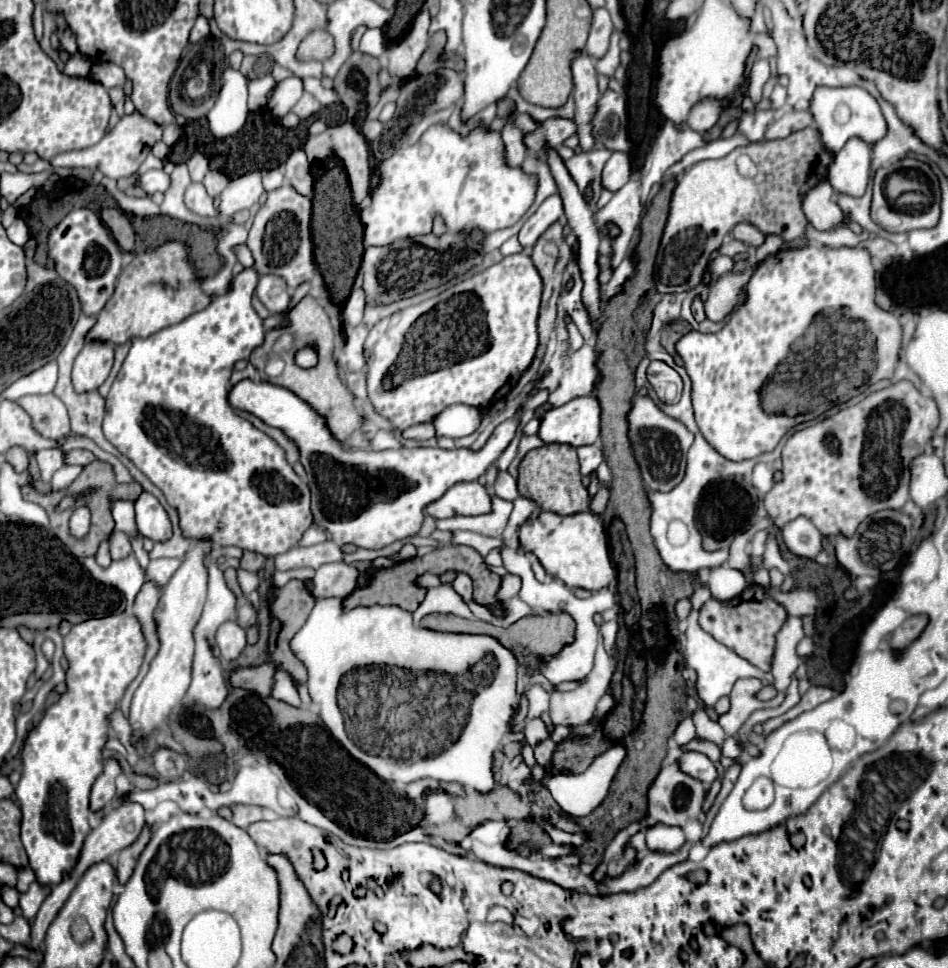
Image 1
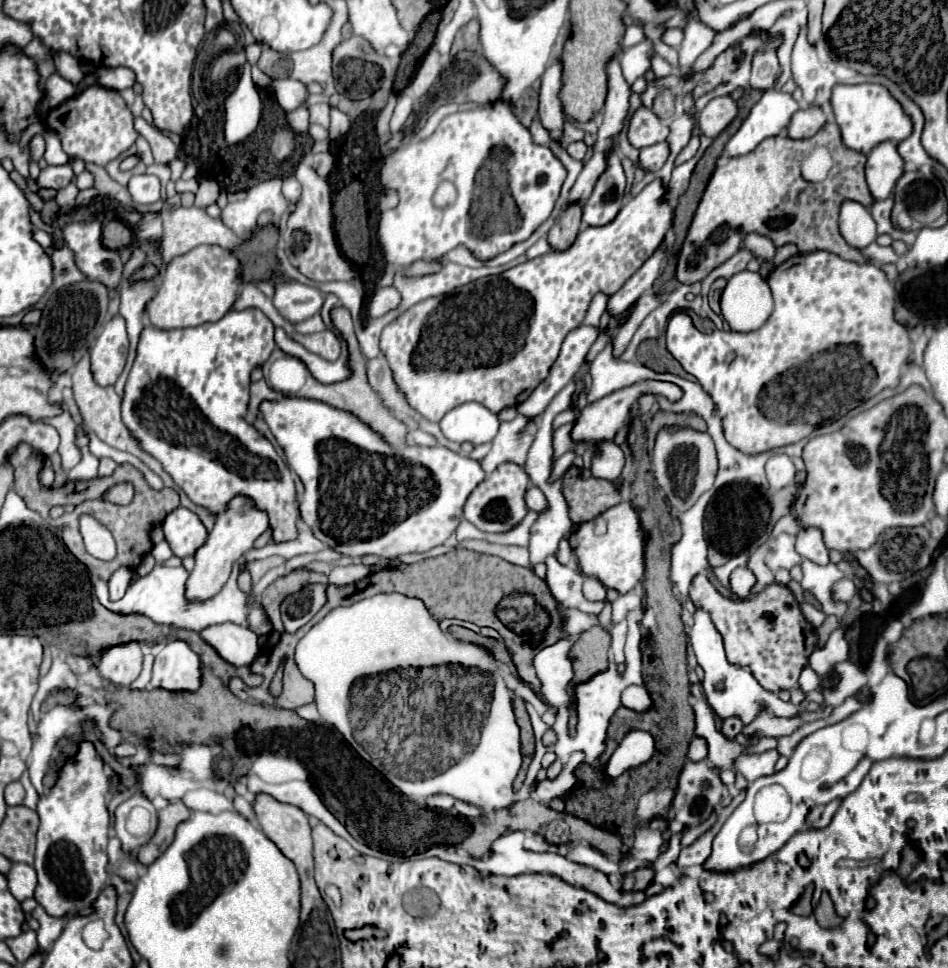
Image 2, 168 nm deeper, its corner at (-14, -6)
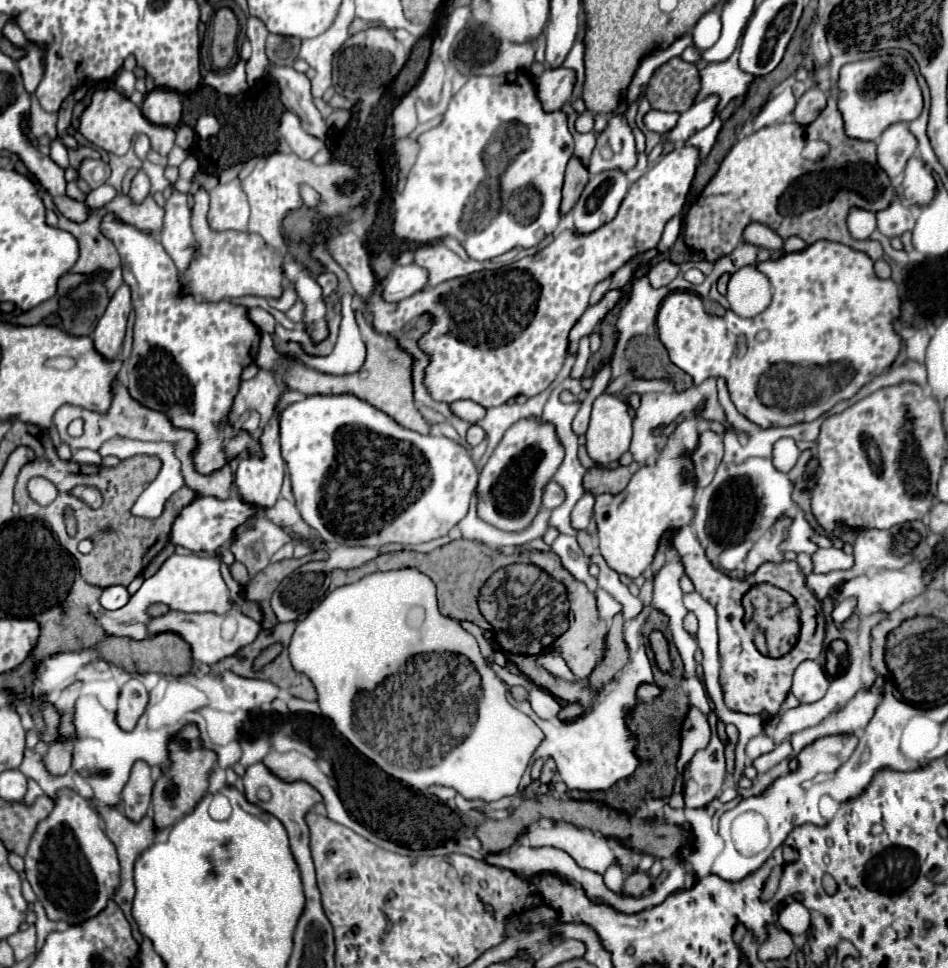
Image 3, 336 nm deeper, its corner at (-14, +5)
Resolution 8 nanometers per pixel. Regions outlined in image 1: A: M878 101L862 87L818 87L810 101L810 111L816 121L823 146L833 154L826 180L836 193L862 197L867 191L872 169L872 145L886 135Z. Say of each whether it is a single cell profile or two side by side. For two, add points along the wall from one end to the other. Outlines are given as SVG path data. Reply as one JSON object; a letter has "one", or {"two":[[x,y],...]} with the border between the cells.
{"A":{"two":[[871,145],[860,137],[854,136],[833,154]]}}

